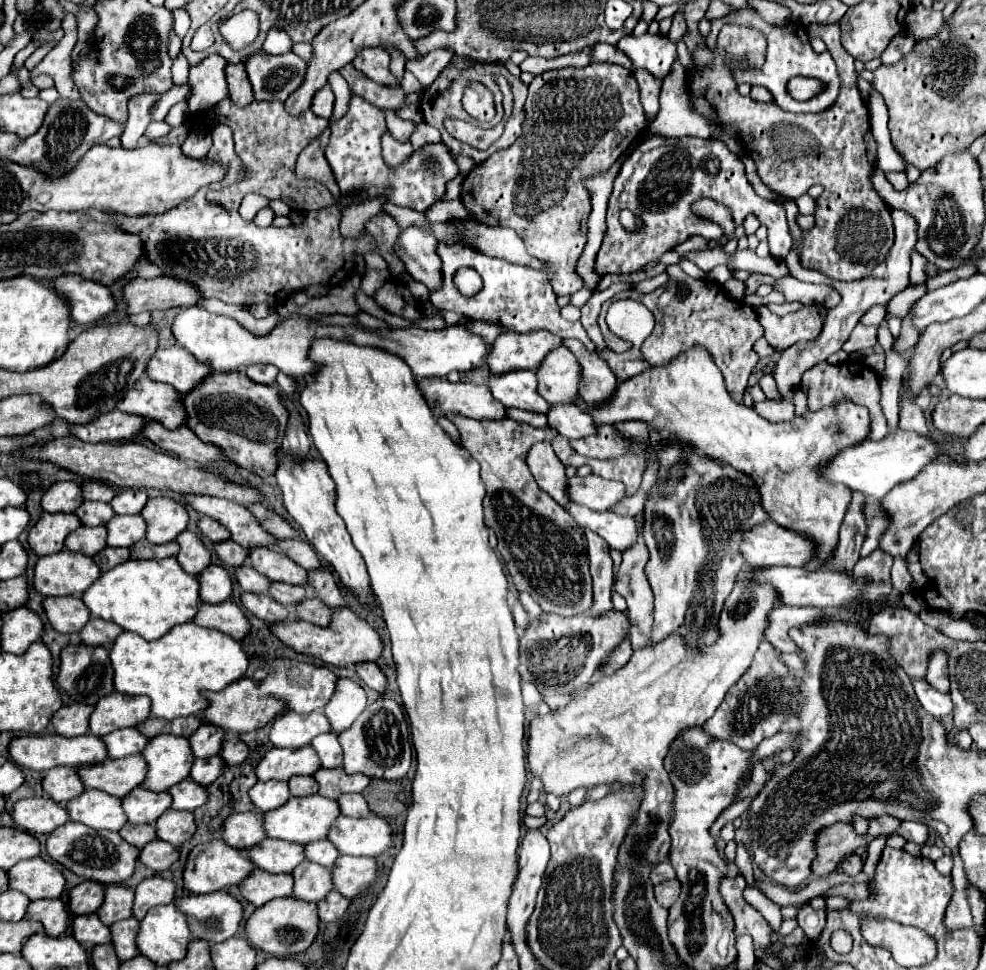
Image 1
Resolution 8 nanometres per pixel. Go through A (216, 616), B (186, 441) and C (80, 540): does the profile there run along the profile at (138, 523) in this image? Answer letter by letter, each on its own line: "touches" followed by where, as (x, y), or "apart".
A: apart
B: apart
C: touches (106, 536)

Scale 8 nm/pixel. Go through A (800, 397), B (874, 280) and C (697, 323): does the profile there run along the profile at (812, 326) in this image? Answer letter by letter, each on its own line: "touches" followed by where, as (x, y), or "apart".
A: apart
B: touches (807, 340)
C: touches (759, 323)

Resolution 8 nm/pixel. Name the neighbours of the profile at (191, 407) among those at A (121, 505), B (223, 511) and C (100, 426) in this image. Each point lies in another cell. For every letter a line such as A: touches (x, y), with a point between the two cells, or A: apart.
A: apart
B: apart
C: apart

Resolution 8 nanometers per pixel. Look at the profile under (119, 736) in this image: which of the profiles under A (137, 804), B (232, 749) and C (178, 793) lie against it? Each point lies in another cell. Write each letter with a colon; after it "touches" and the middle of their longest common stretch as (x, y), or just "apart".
A: apart
B: apart
C: apart

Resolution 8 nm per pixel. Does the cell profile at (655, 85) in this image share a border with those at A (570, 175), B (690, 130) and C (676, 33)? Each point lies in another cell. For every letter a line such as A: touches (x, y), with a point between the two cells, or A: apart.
A: touches (639, 97)
B: touches (658, 102)
C: apart

